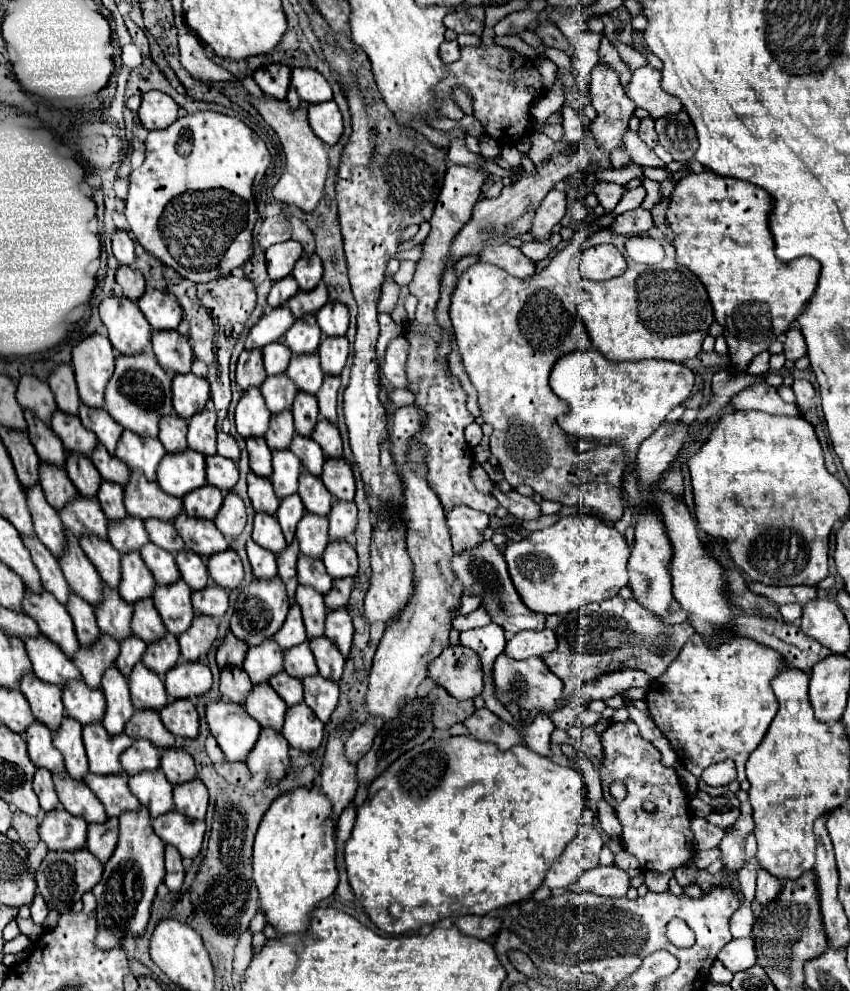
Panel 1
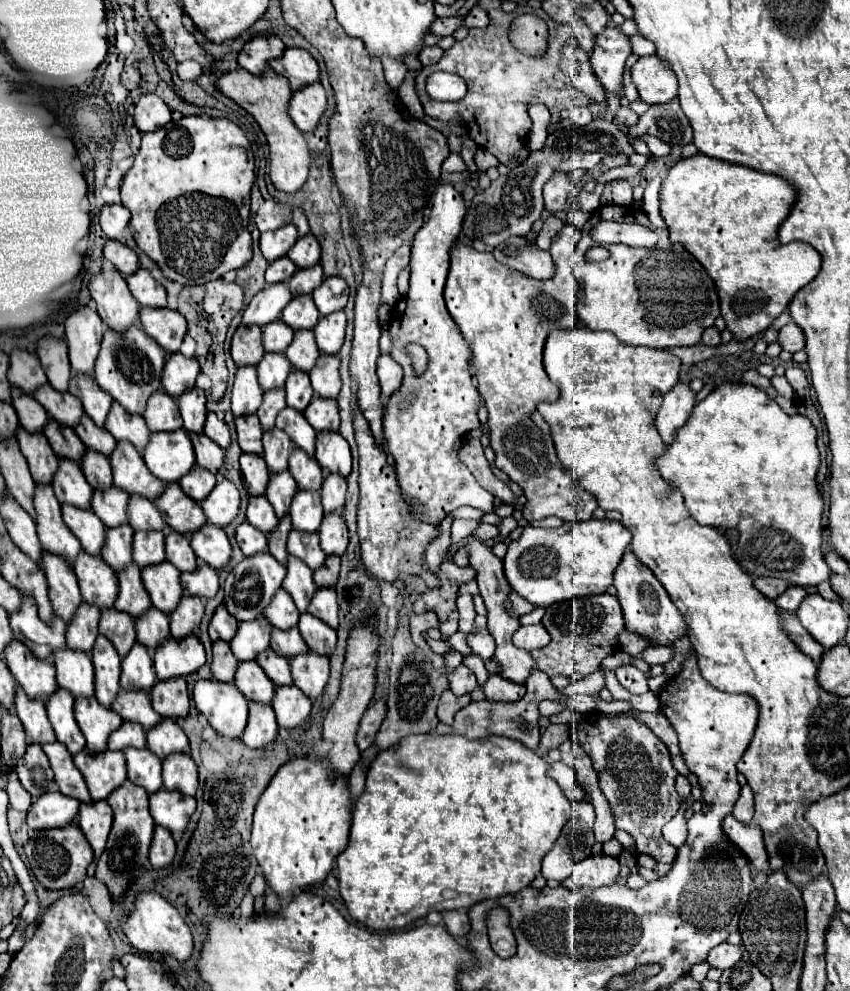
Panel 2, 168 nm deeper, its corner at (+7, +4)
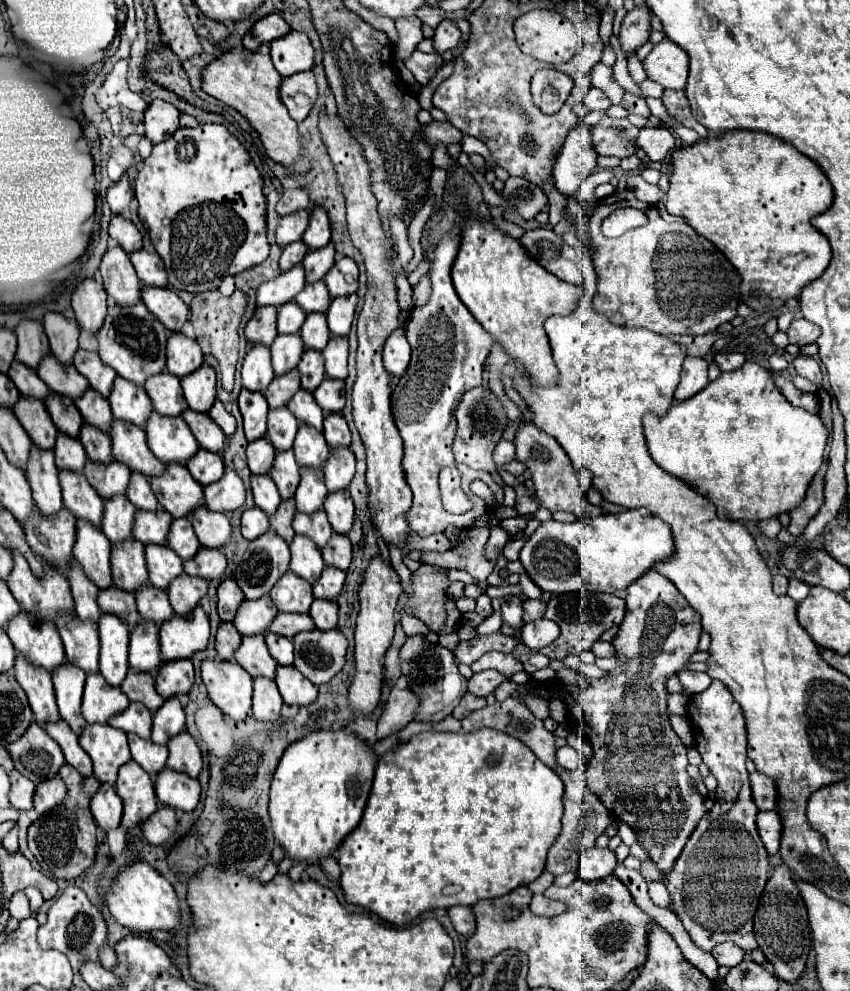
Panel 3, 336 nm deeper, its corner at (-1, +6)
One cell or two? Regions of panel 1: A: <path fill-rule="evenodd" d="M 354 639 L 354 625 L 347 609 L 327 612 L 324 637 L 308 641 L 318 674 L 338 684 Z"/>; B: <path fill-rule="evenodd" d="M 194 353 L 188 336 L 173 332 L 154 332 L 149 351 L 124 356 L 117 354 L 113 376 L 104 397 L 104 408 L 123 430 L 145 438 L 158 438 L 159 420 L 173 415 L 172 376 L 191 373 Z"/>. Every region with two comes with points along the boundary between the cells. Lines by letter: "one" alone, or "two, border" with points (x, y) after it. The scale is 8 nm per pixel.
A: two, border (324, 637), (326, 636), (345, 658)
B: two, border (151, 349), (156, 361), (171, 376)

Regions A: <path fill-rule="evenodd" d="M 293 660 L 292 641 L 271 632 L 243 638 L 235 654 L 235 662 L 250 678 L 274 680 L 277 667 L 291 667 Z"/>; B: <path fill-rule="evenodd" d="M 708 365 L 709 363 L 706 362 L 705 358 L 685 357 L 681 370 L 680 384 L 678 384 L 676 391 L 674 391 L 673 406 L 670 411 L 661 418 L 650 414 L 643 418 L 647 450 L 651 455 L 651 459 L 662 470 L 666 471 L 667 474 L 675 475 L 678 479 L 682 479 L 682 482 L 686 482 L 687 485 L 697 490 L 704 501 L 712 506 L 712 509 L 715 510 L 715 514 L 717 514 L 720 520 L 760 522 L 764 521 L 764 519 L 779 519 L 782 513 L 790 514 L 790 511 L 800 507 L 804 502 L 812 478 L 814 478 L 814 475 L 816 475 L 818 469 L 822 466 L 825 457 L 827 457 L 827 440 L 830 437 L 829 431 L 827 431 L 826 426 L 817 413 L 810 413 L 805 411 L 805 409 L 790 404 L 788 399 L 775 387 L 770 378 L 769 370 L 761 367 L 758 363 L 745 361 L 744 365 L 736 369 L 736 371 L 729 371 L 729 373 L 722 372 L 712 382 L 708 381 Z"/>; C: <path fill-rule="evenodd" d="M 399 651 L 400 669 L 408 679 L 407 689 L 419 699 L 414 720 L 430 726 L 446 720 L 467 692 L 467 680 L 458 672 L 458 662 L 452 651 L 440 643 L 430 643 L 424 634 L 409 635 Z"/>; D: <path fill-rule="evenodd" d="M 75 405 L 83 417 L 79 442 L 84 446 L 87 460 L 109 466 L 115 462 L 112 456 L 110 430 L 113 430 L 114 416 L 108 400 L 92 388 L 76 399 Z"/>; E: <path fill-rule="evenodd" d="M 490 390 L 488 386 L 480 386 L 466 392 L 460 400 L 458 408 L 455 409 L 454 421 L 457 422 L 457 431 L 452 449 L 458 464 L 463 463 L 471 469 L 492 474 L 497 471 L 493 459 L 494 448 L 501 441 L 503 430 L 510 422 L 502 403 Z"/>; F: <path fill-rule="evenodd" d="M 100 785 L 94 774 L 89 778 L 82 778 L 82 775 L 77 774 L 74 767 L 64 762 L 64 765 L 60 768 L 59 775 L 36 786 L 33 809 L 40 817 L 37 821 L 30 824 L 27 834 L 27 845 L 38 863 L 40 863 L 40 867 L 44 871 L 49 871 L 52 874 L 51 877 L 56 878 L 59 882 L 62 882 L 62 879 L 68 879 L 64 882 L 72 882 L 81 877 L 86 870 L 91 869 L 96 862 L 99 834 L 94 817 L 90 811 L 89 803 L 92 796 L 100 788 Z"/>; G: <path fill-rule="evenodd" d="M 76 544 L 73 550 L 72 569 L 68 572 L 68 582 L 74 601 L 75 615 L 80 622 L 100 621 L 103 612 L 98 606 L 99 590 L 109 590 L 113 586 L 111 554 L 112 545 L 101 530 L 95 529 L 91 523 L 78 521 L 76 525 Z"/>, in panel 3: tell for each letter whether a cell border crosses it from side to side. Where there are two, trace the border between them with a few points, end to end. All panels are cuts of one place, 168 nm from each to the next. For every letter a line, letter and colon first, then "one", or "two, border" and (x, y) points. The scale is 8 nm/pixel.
A: two, border (265, 634), (266, 650), (279, 665)
B: two, border (709, 382), (692, 397), (673, 404)
C: one
D: two, border (83, 424), (93, 426), (108, 434)
E: one
F: two, border (59, 773), (59, 777), (67, 789), (65, 797), (60, 805), (55, 806), (40, 816)
G: two, border (74, 561), (84, 575), (98, 590)

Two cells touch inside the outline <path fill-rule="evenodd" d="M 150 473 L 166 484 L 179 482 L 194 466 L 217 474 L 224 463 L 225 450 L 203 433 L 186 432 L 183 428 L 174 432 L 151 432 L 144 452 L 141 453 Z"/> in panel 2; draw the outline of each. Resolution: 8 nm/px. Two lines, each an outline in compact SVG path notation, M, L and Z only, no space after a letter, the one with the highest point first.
M186 430L151 432L144 452L141 453L150 473L166 484L179 482L195 466L192 442Z
M187 432L187 434L194 448L195 466L217 474L224 463L225 450L220 448L218 443L210 440L204 432Z

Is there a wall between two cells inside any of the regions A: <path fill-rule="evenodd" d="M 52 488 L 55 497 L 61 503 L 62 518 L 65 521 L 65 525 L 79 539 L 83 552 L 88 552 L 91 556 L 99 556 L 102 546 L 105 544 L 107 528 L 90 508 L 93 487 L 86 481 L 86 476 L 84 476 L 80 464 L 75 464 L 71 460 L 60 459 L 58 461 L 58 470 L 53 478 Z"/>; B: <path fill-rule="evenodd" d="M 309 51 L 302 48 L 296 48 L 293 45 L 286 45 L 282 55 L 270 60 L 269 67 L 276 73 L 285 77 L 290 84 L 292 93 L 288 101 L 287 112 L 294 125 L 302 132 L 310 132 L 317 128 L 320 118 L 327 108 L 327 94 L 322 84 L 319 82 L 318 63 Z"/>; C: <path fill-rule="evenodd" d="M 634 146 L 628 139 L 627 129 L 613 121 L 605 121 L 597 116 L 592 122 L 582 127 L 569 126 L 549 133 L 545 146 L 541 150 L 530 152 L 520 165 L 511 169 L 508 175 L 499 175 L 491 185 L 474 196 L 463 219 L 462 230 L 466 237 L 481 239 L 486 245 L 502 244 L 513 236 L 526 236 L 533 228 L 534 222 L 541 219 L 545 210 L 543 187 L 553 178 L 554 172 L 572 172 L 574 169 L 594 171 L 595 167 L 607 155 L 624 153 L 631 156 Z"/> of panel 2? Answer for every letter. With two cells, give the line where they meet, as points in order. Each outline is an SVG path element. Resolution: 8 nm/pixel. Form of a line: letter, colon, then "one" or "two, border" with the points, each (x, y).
A: two, border (61, 504), (68, 503), (76, 507), (89, 508)
B: two, border (318, 81), (309, 82), (300, 88), (292, 90)
C: one

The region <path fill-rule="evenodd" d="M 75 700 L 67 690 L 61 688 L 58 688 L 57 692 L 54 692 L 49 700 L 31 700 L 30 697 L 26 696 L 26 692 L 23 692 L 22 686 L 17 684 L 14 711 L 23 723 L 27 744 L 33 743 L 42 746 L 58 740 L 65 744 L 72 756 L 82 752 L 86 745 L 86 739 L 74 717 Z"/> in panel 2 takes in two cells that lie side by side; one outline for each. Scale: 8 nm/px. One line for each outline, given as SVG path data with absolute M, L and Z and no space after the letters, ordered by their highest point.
M20 684L16 685L14 711L23 723L27 744L42 746L57 740L47 715L45 700L31 700Z
M61 688L49 700L45 700L45 708L56 739L65 744L72 756L82 752L86 745L86 739L74 717L75 700L67 690Z

